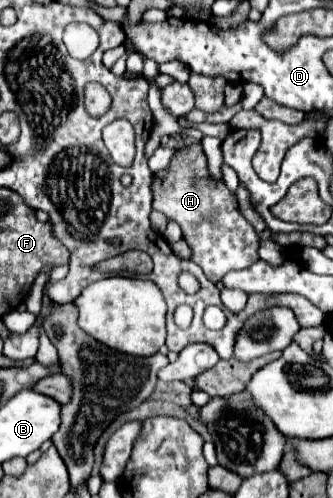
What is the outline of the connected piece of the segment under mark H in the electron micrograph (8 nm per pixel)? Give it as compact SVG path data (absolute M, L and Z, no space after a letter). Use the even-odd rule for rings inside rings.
M200 144L184 148L168 170L154 174L152 196L154 210L160 210L182 228L182 236L192 248L192 260L204 270L210 282L216 284L228 272L248 268L258 260L258 234L238 212L236 198L228 188L210 182Z

